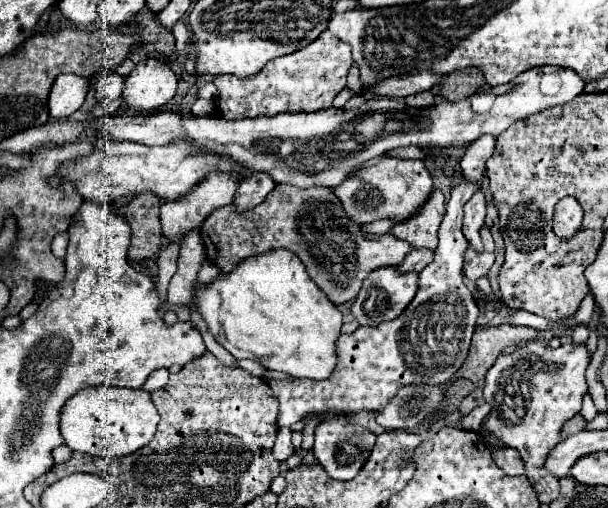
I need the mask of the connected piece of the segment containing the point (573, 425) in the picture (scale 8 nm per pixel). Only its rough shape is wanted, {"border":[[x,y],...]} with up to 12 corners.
{"border":[[584,415],[570,419],[562,431],[562,439],[576,435],[586,427]]}

